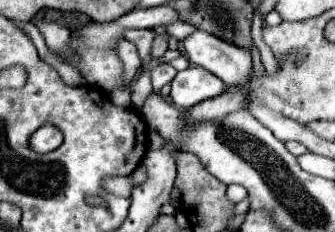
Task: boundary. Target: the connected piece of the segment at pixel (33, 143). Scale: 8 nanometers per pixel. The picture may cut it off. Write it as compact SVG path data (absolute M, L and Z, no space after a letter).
M44 125L40 127L32 137L30 137L30 149L36 153L50 153L56 147L60 147L62 143L62 135L60 131L56 131L56 127L52 125Z

